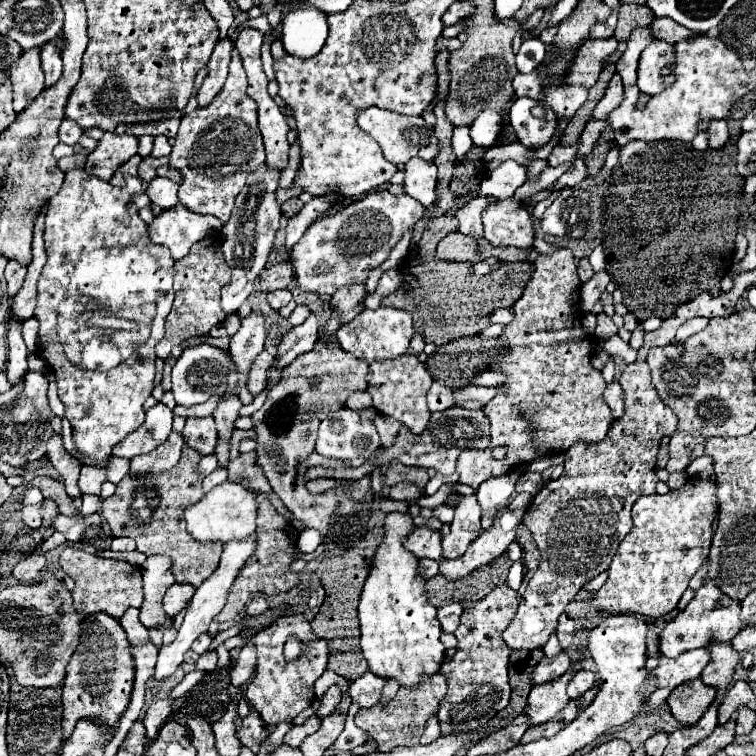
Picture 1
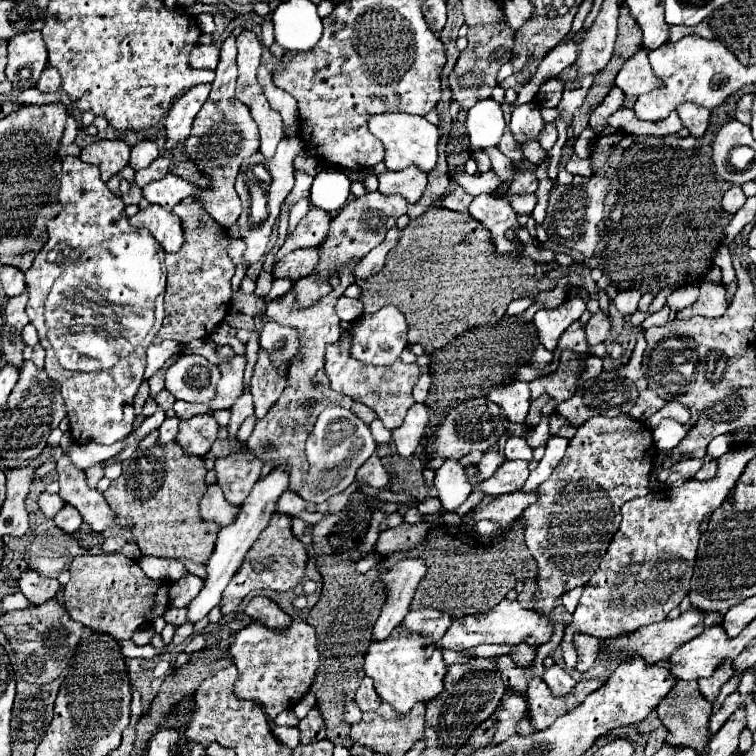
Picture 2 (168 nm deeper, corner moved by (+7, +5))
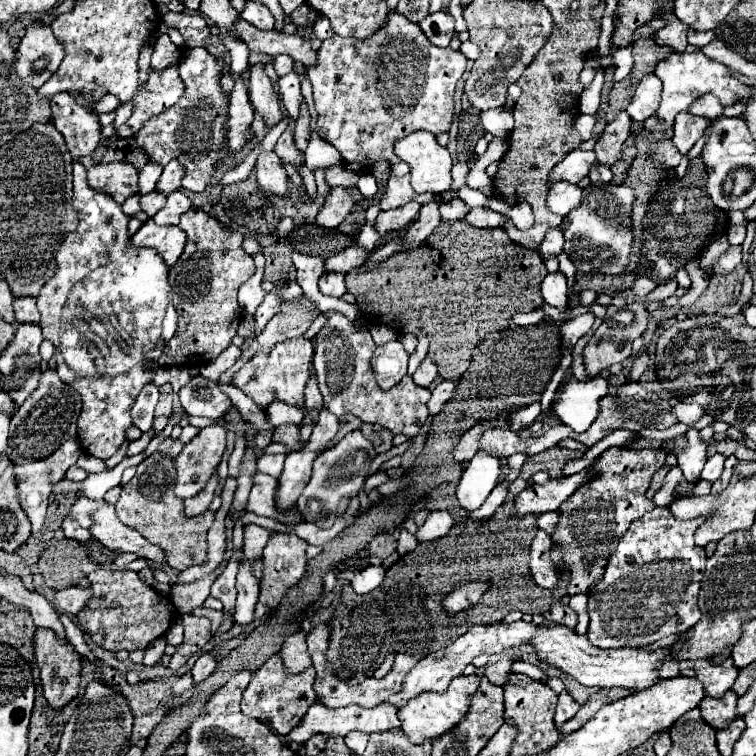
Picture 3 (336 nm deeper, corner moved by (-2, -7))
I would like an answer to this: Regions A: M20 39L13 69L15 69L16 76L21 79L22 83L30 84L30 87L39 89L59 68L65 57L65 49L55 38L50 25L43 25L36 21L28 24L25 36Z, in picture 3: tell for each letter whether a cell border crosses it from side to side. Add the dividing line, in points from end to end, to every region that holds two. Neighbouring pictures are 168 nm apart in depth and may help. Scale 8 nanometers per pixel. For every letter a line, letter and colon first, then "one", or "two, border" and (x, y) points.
A: one

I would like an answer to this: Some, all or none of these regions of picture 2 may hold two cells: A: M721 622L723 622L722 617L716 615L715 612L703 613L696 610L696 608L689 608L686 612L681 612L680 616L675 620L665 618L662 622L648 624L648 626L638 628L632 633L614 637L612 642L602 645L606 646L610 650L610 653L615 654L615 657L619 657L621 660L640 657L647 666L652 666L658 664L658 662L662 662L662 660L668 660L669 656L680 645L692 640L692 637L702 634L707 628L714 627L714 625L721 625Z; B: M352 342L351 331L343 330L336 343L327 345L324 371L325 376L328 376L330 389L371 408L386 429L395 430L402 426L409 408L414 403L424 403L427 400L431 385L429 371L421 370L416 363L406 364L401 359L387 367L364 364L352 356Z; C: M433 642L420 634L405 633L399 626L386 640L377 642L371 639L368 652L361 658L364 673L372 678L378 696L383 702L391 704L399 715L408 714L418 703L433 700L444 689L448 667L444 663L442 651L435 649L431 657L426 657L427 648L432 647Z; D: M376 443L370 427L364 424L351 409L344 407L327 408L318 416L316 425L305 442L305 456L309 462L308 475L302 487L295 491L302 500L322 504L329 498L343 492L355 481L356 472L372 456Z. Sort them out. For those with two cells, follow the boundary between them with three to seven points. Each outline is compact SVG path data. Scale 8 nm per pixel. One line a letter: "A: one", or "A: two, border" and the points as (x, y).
A: one
B: two, border (422, 370), (412, 389), (412, 397), (415, 402)
C: one
D: one

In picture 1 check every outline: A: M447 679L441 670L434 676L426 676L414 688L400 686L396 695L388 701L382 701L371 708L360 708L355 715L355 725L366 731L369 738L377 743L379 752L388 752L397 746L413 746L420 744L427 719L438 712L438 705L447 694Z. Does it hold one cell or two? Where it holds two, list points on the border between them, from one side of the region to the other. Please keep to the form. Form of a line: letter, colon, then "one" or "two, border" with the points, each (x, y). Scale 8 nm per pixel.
A: one

